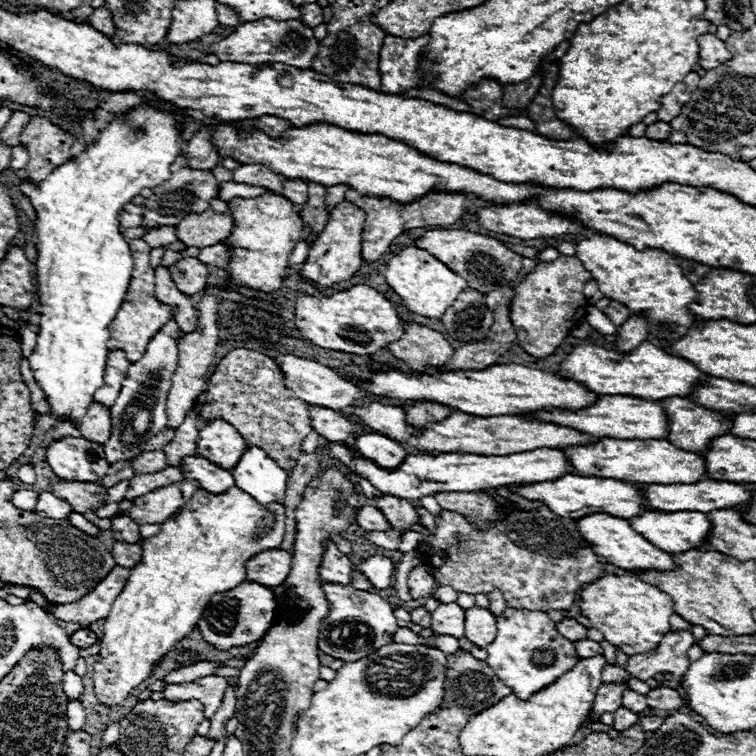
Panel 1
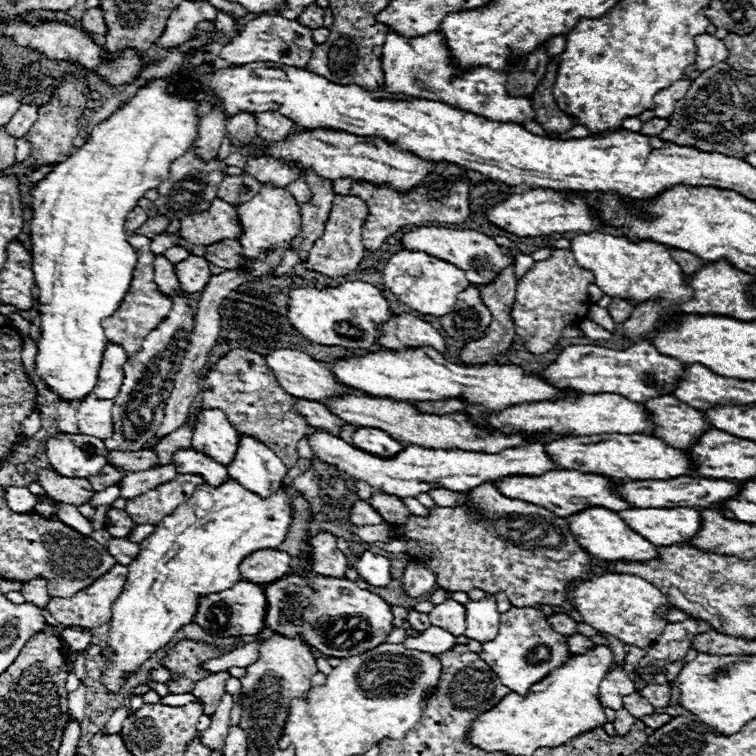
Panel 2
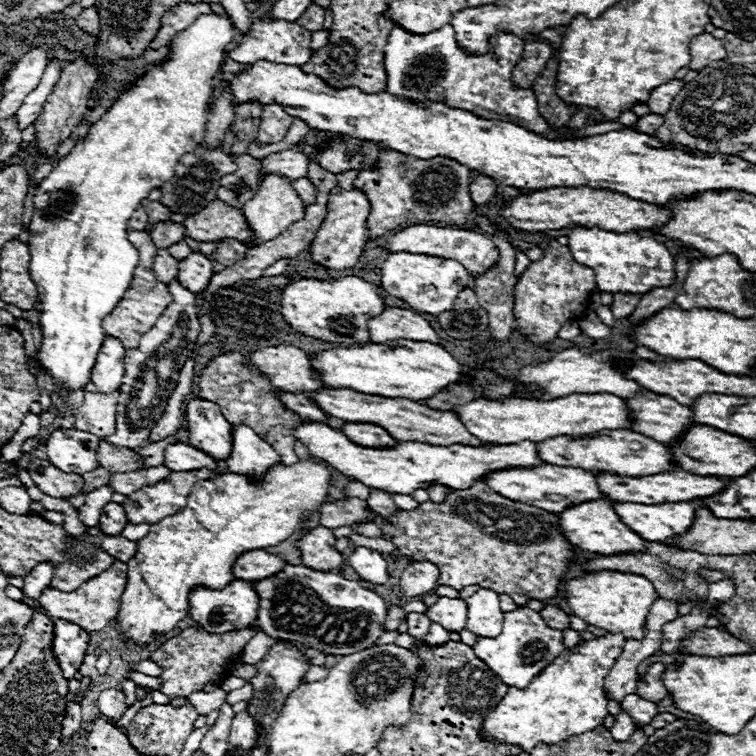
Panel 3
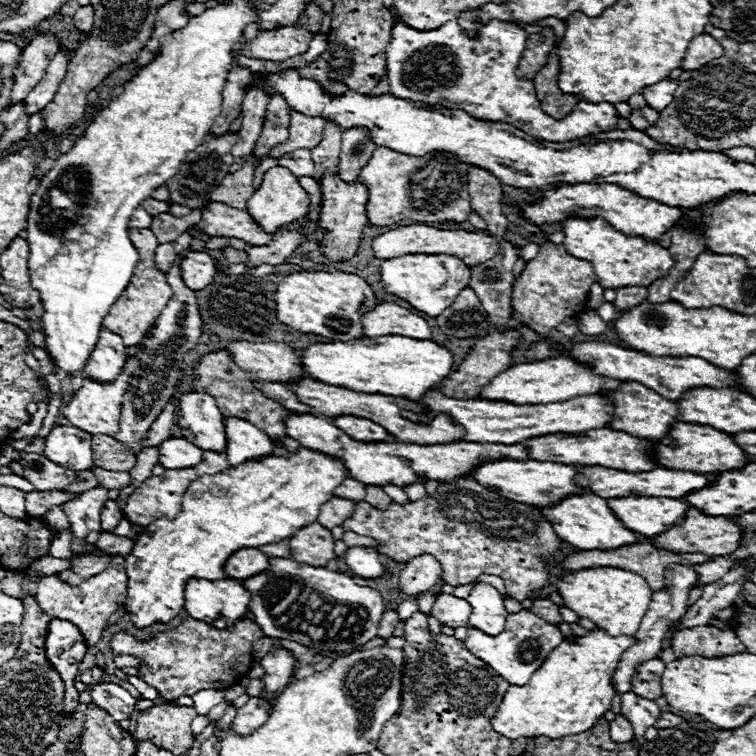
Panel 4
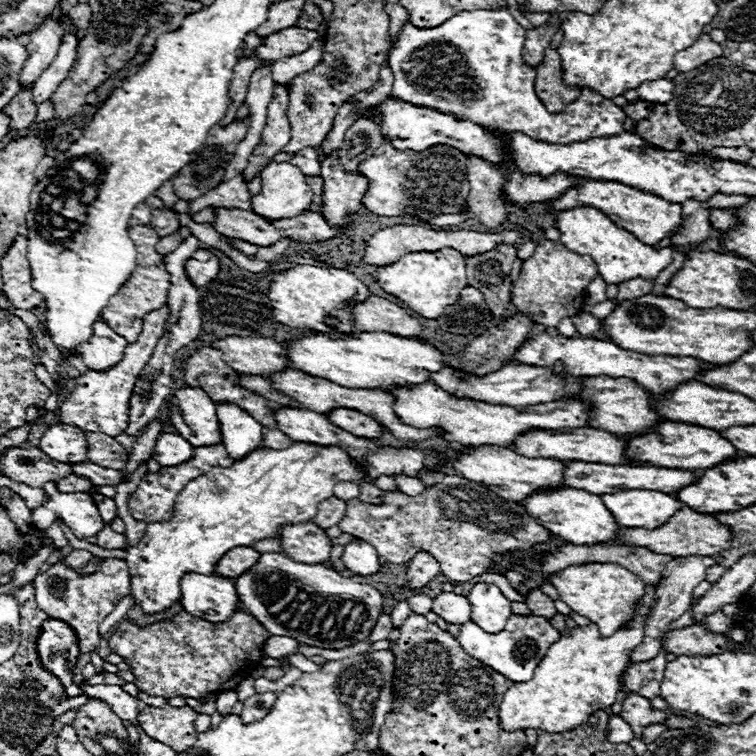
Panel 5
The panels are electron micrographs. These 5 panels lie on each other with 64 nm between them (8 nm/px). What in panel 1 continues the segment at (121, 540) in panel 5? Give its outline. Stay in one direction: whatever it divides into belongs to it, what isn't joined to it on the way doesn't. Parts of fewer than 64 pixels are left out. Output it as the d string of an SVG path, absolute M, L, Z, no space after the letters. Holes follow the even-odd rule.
M116 540L114 546L112 546L112 556L116 558L118 566L132 568L140 562L142 548L140 548L140 544L130 544L130 542L118 542Z

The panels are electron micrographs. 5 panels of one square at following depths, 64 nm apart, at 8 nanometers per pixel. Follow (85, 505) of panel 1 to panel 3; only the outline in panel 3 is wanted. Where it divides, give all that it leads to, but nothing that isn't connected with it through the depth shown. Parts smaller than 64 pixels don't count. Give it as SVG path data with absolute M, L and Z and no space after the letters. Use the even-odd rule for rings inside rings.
M30 458L28 472L34 484L52 498L68 498L82 492L82 478L78 474L66 474L52 466L48 460Z

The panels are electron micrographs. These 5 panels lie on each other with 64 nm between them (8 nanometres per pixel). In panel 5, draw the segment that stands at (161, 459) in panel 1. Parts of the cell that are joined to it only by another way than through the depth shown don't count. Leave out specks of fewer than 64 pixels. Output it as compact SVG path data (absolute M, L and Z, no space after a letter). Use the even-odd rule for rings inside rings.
M86 432L86 440L88 440L88 460L90 462L100 464L104 468L114 468L114 470L124 468L124 462L128 462L128 452L114 438L106 434Z

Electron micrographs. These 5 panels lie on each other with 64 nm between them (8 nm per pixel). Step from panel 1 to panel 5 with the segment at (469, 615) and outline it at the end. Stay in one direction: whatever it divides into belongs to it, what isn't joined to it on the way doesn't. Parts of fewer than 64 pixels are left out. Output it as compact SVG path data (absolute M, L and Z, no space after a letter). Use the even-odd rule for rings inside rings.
M474 584L468 594L468 602L472 606L470 620L480 624L488 632L504 630L504 624L512 616L512 602L496 584Z

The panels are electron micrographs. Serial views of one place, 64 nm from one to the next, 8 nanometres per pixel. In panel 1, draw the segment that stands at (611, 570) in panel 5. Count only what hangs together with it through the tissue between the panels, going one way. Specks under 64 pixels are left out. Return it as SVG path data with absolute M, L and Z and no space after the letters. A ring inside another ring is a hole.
M608 574L592 584L586 584L580 590L578 606L582 616L590 620L592 628L600 630L610 644L622 648L628 656L646 654L654 650L660 638L670 630L668 620L674 612L674 602L668 594L664 594L662 590L658 590L648 582L642 582L632 574L626 576Z

